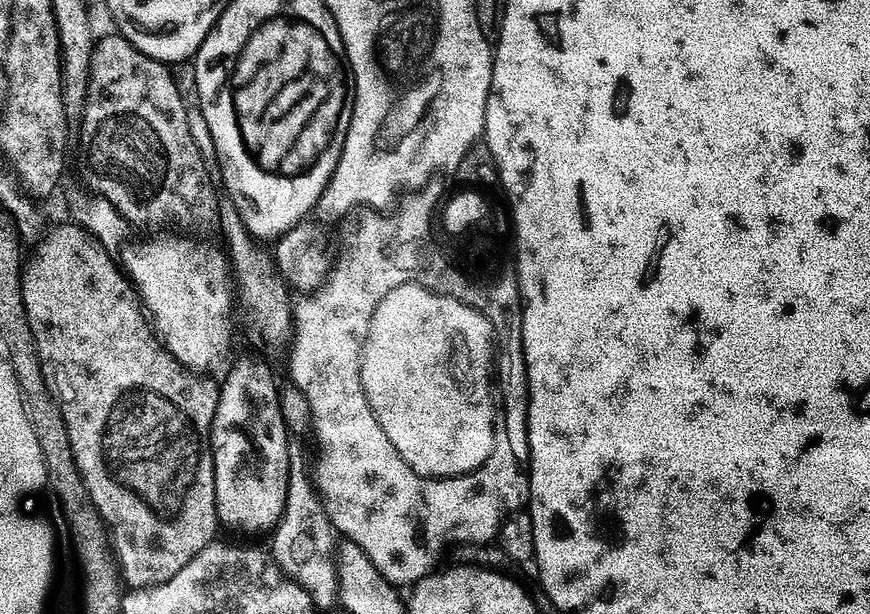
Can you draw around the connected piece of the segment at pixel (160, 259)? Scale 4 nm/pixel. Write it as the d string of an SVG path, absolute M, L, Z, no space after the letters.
M164 240L161 244L148 244L145 248L137 247L134 251L129 253L126 263L128 262L128 268L126 264L127 273L130 275L130 279L142 301L143 307L146 309L147 315L154 323L154 328L161 336L163 343L166 345L169 352L176 357L177 360L187 365L193 370L204 370L211 360L216 360L224 351L228 348L228 339L232 336L232 300L234 304L234 296L228 293L228 280L230 284L229 267L226 265L226 260L220 256L211 256L208 252L203 252L200 248L188 248L180 242L170 242Z

